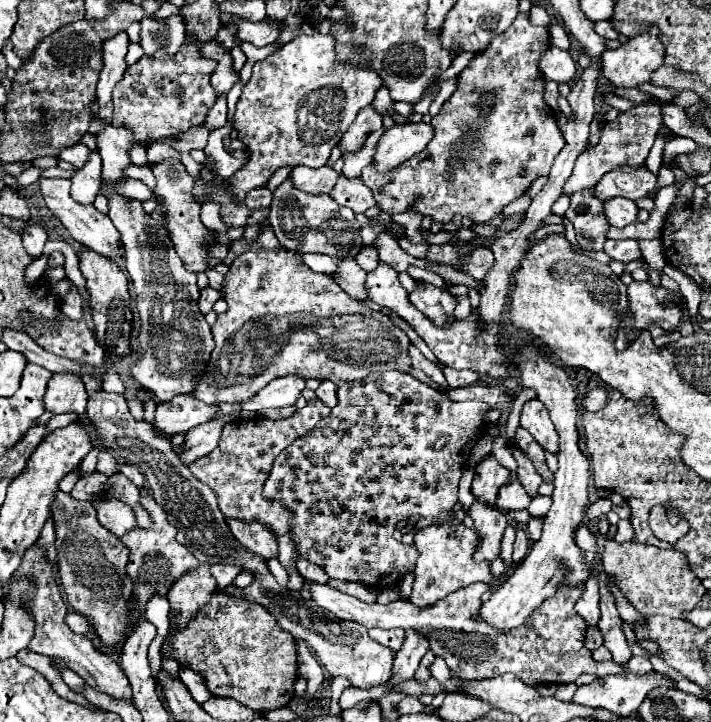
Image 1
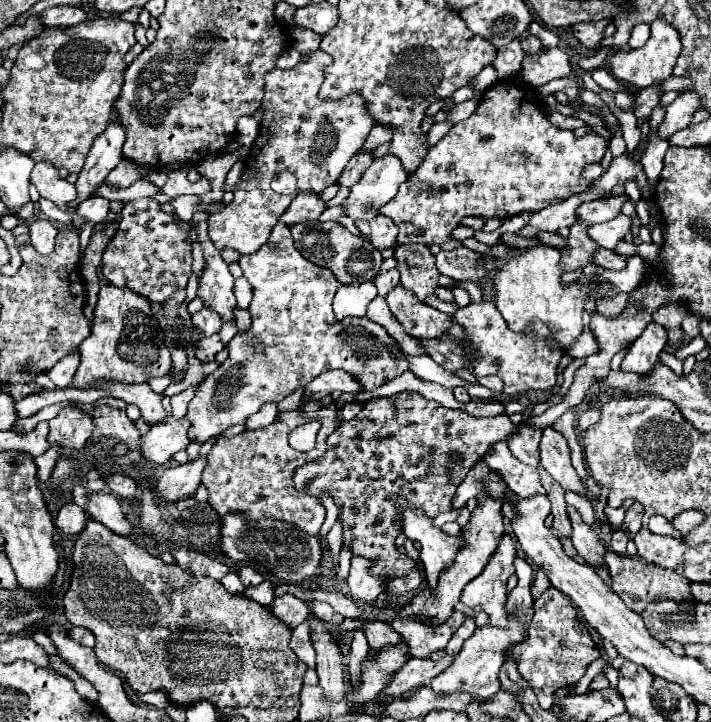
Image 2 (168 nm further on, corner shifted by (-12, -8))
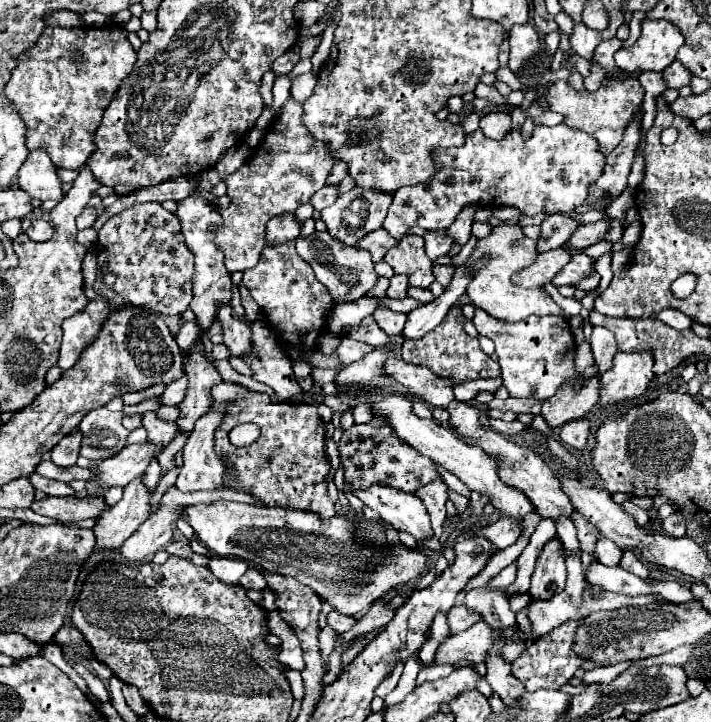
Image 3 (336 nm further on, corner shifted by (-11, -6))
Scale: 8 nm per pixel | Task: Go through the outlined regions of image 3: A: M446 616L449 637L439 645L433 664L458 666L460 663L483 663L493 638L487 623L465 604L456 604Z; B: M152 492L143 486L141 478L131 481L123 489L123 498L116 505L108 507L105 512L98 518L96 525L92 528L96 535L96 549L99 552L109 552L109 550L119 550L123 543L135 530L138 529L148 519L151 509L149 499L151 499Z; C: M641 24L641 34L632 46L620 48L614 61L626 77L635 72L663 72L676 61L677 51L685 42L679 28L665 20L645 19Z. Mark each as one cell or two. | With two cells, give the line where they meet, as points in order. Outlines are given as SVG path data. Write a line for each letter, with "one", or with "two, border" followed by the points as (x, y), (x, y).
A: two, border (480, 620), (477, 620), (460, 632), (449, 635)
B: one
C: one

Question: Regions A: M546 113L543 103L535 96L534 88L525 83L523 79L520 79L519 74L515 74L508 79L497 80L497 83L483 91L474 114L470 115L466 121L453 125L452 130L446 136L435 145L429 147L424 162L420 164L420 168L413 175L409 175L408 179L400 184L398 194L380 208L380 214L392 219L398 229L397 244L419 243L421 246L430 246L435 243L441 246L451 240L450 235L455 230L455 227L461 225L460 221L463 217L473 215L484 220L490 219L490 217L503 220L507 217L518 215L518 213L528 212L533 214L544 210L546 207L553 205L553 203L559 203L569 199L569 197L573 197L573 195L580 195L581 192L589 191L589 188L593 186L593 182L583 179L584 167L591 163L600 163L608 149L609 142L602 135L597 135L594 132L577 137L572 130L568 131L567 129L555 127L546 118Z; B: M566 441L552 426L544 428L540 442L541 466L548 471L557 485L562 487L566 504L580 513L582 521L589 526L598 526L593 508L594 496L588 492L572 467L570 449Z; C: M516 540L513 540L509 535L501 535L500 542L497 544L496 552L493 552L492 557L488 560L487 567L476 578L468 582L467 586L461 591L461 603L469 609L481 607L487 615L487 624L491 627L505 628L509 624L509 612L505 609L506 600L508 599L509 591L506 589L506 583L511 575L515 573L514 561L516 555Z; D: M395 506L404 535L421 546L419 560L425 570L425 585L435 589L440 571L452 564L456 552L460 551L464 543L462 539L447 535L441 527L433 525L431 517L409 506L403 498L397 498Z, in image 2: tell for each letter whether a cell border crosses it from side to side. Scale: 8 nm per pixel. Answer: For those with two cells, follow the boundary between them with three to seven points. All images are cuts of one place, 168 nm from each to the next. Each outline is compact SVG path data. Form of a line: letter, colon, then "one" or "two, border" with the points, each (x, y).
A: one
B: two, border (564, 492), (573, 490), (593, 500)
C: one
D: one

